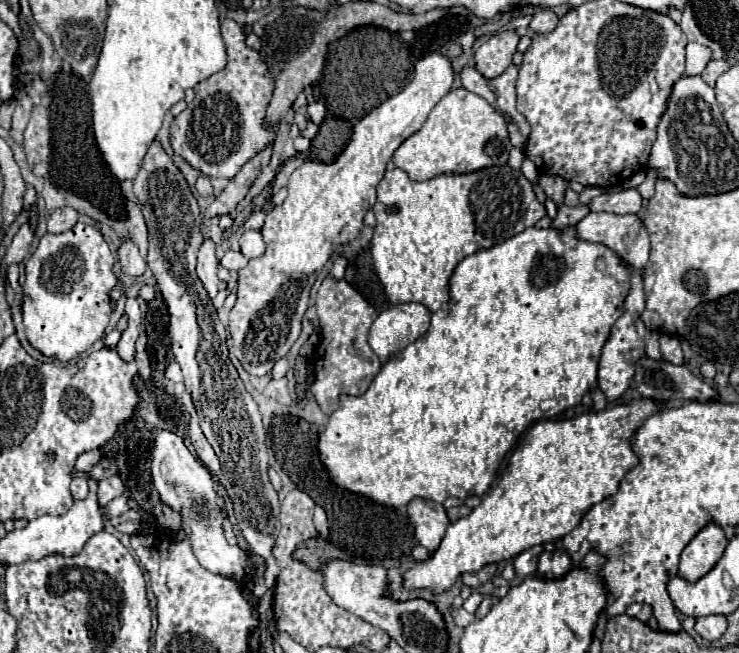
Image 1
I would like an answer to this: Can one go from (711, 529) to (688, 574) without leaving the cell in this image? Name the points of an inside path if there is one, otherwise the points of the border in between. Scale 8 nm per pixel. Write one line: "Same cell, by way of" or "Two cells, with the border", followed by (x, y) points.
Same cell, by way of (706, 568)

